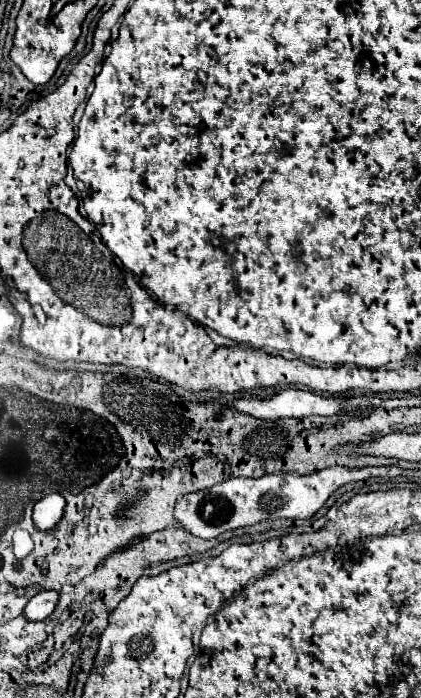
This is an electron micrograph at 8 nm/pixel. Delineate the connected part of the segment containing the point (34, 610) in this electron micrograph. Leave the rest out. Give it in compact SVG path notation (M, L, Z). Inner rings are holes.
M55 591L37 593L25 607L25 619L29 619L29 621L45 621L53 613L53 609L57 605L57 599L59 599L59 595Z

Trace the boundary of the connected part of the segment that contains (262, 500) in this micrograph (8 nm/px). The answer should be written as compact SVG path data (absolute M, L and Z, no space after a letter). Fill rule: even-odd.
M331 467L317 473L317 481L313 475L263 475L259 479L227 479L207 491L195 491L177 499L175 519L181 527L201 539L219 537L225 531L237 527L249 527L265 519L309 519L313 517L325 501L345 483L367 479L367 467L363 469L347 469L347 467Z

